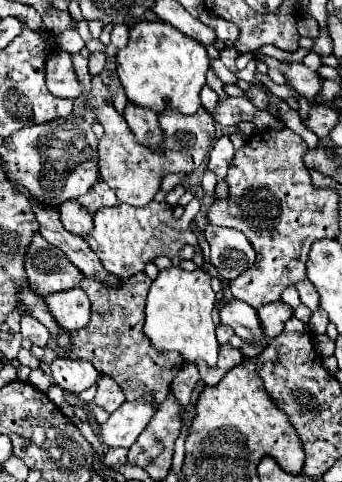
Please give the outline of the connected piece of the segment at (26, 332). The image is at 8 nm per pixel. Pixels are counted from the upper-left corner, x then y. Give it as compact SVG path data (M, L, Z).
M31 316L21 318L21 334L23 334L23 338L29 338L35 346L41 346L41 348L45 348L47 340L49 340L49 330Z

